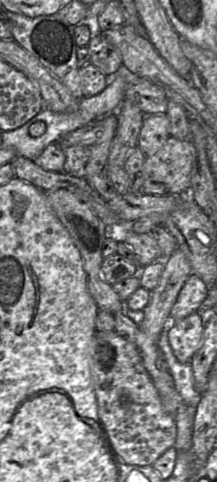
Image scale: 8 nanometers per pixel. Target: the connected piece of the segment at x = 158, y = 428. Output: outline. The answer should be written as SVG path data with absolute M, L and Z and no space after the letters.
M112 331L96 332L91 354L91 377L98 416L109 444L126 464L151 466L176 440L176 425L143 364L135 343Z

